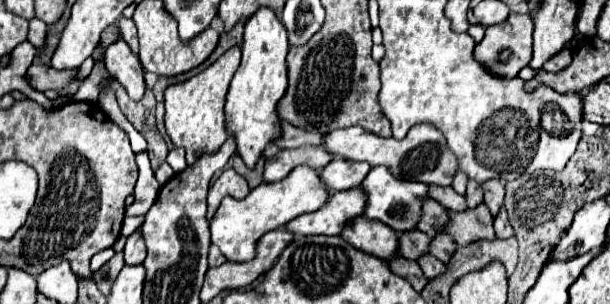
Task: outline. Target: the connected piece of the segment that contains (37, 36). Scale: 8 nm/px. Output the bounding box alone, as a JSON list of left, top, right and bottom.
[29,17,47,53]

